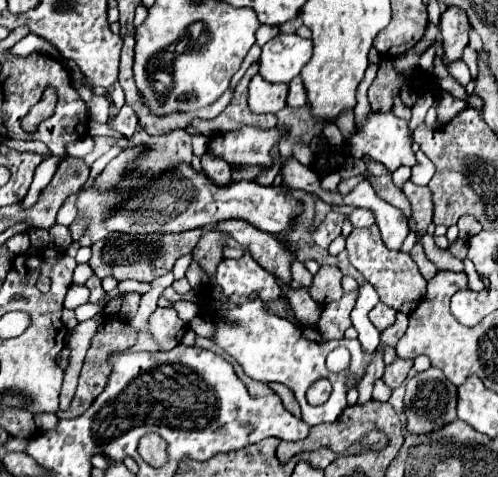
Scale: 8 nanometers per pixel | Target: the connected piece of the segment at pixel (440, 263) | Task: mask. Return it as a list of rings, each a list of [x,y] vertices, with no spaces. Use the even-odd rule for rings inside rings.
[[[424,234],[420,236],[420,244],[424,248],[424,254],[426,258],[436,264],[438,270],[452,270],[452,272],[462,272],[464,270],[464,264],[462,260],[454,258],[448,250],[440,250],[436,244],[434,244],[434,238],[430,234]]]

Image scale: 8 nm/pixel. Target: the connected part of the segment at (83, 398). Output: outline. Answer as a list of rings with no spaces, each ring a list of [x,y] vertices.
[[[104,322],[96,330],[92,342],[90,342],[90,348],[86,352],[86,360],[84,360],[84,368],[80,372],[80,382],[78,382],[78,388],[76,388],[76,394],[72,398],[72,404],[68,410],[58,410],[56,415],[60,419],[72,419],[80,416],[84,410],[88,410],[88,406],[100,396],[100,392],[104,390],[110,374],[112,374],[112,364],[110,364],[110,358],[114,354],[122,354],[126,352],[128,348],[132,348],[136,344],[136,336],[138,336],[138,330],[130,328],[128,322]]]

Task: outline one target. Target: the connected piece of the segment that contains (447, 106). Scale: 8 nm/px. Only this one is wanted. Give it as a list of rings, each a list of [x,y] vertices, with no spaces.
[[[442,92],[440,94],[440,106],[438,106],[438,120],[444,124],[444,122],[450,122],[458,112],[462,112],[466,108],[466,102],[462,100],[456,100],[452,98],[448,92]]]

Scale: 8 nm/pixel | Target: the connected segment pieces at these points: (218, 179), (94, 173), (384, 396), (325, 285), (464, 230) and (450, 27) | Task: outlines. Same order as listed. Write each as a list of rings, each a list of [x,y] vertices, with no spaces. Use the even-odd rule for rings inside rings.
[[[210,154],[202,156],[202,170],[208,180],[212,180],[216,186],[228,186],[232,182],[232,168],[226,162],[220,162],[220,158],[212,158]]]
[[[113,146],[107,153],[102,155],[98,160],[96,160],[92,166],[88,180],[80,188],[78,193],[90,188],[93,184],[94,179],[104,170],[107,164],[115,158],[123,149],[118,146]]]
[[[380,378],[380,380],[376,380],[376,384],[374,384],[372,399],[378,402],[387,402],[392,394],[392,388],[390,386],[386,386],[386,382]]]
[[[324,264],[314,274],[314,280],[312,280],[312,286],[308,288],[308,292],[312,298],[316,298],[316,302],[320,306],[326,306],[328,302],[342,298],[344,290],[340,286],[340,280],[342,280],[342,272],[338,270],[338,266]]]
[[[470,215],[461,217],[457,222],[457,226],[459,228],[459,237],[462,239],[467,239],[470,233],[473,236],[482,230],[481,224]]]
[[[452,6],[448,8],[442,18],[440,18],[440,34],[442,34],[442,60],[444,64],[452,64],[456,60],[462,58],[462,50],[468,46],[468,18],[464,14],[464,10]]]

